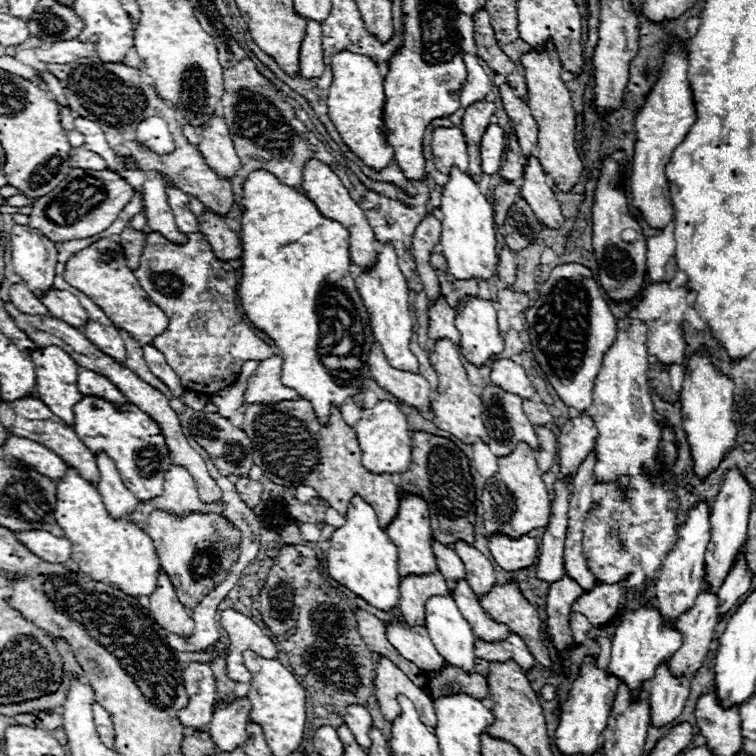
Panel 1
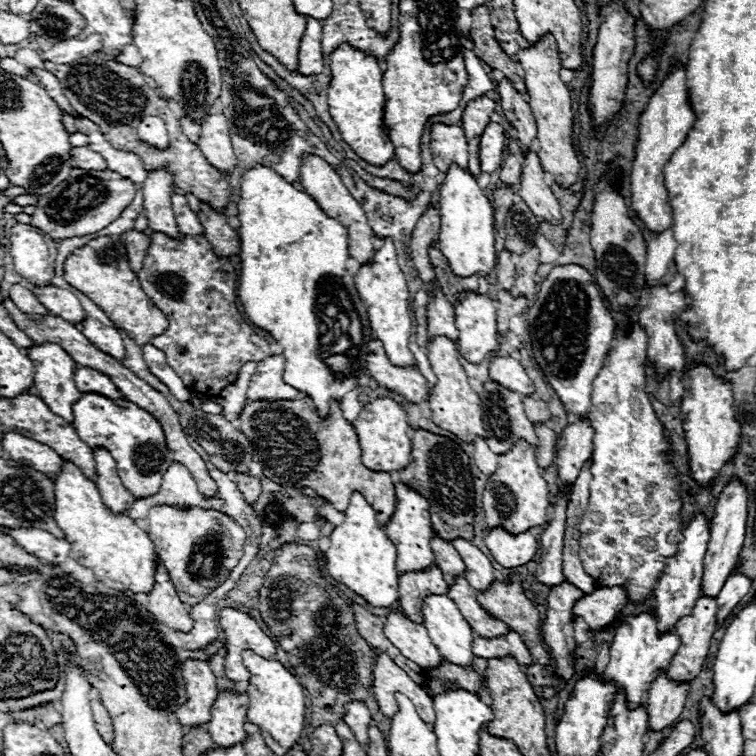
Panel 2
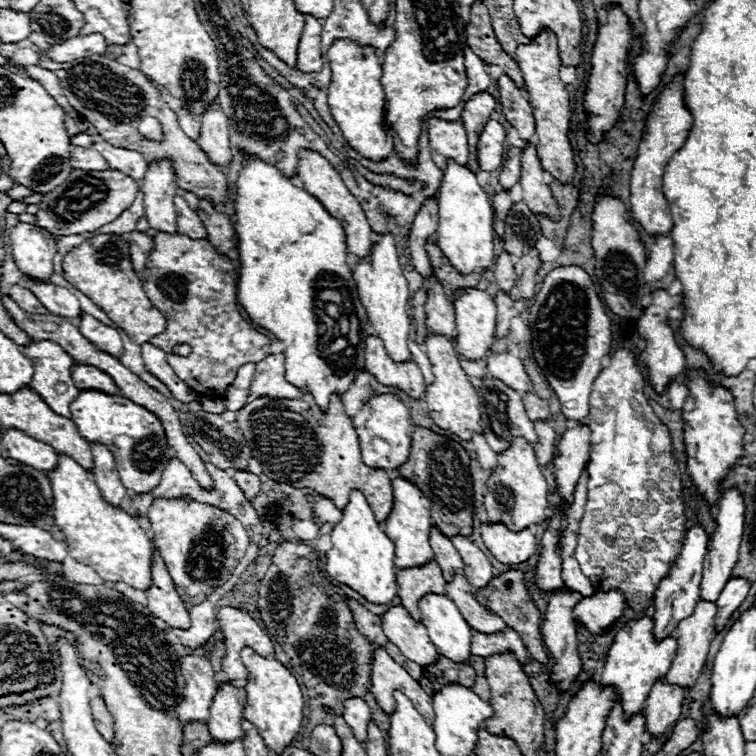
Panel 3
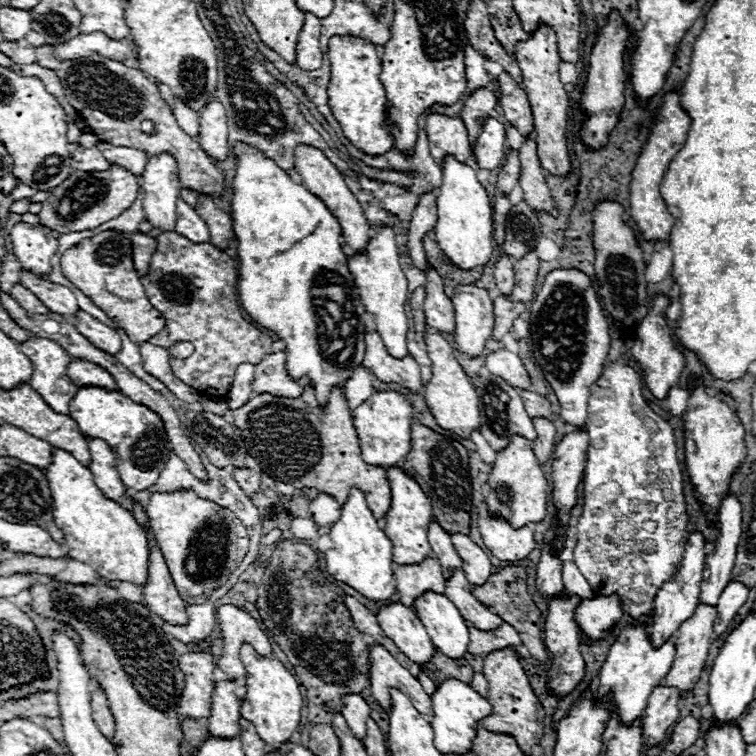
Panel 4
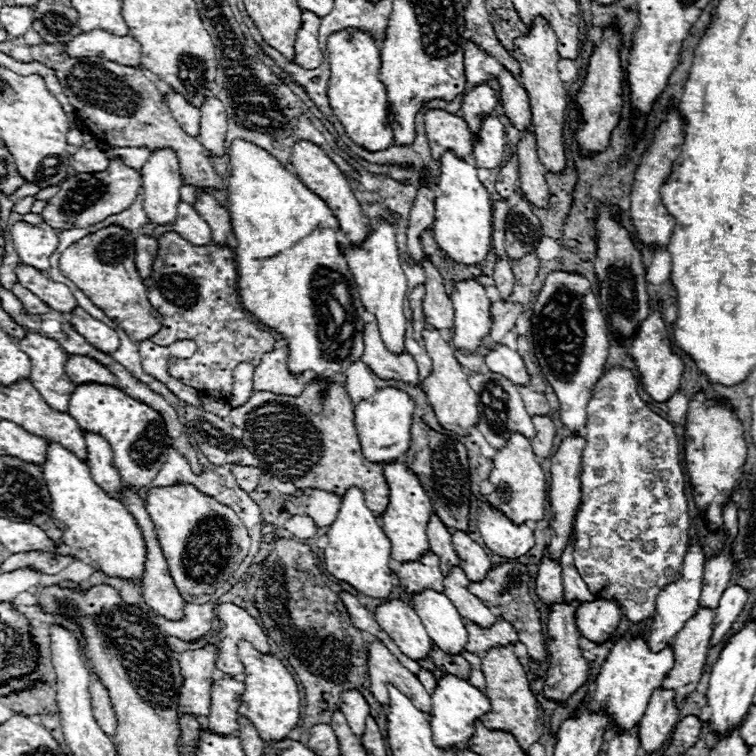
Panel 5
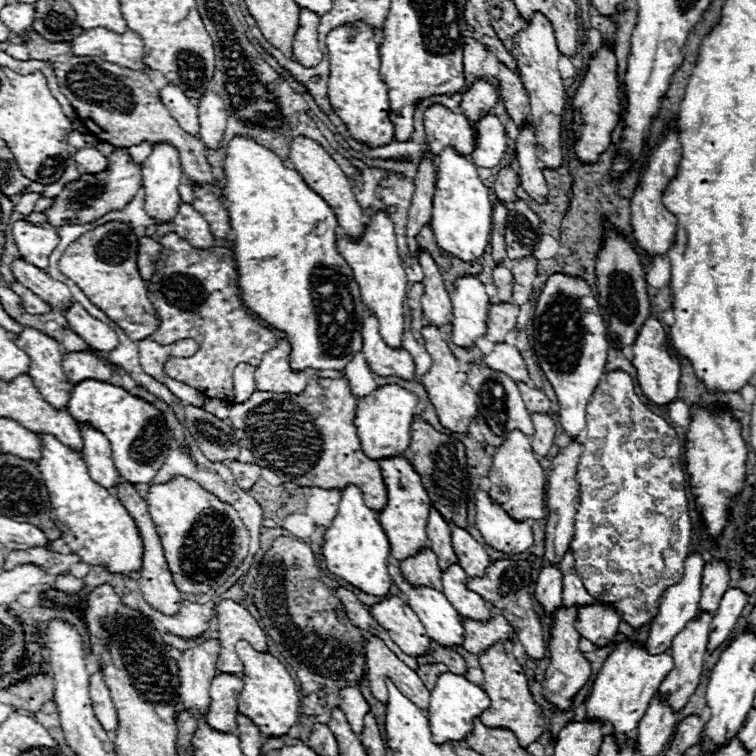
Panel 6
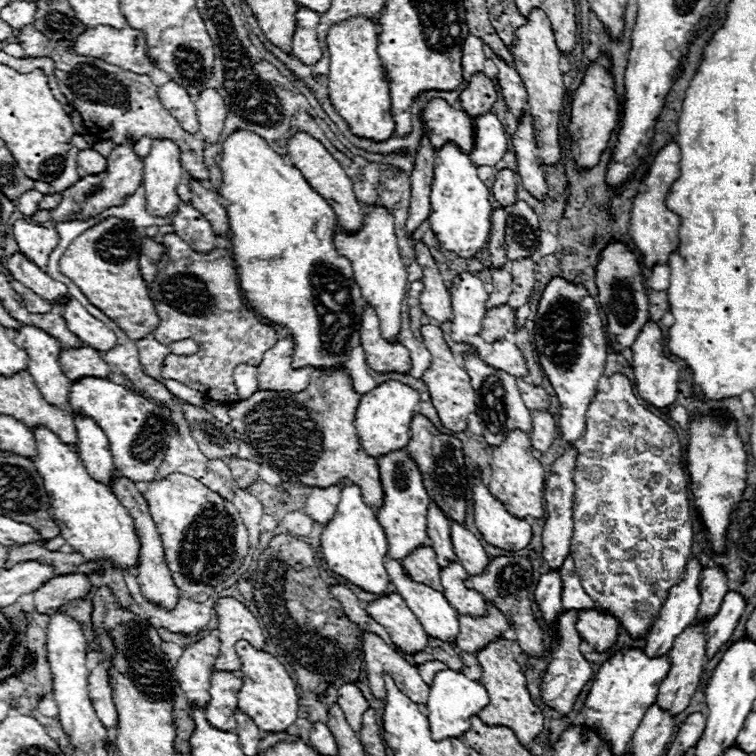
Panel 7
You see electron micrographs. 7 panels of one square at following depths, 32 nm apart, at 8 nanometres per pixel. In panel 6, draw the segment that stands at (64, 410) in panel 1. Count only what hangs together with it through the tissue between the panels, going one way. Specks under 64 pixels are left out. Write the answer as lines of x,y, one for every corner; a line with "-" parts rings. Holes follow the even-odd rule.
24,328
20,336
8,332
8,336
10,340
14,340
14,344
18,344
18,348
22,348
30,356
28,374
34,380
38,392
42,392
44,400
52,408
66,410
74,384
66,378
62,370
62,344
34,328

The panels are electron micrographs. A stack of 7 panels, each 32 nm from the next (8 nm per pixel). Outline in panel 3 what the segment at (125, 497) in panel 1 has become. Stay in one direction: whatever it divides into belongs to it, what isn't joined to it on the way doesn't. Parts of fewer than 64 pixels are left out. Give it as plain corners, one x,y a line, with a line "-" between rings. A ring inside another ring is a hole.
90,444
90,450
94,456
94,482
98,484
102,496
120,508
124,498
128,498
128,490
120,482
112,452
104,444

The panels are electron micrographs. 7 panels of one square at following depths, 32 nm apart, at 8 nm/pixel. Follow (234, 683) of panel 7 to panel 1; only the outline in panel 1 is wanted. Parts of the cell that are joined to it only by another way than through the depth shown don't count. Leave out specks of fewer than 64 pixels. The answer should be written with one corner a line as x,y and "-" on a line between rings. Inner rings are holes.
234,700
230,704
218,704
214,708
208,732
220,752
232,752
234,748
242,748
246,744
250,710
250,700

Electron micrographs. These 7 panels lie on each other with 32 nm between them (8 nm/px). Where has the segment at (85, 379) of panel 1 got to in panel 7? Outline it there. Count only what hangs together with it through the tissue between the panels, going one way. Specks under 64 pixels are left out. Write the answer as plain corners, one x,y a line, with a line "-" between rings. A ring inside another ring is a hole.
90,346
64,348
60,352
60,364
62,364
62,372
66,372
70,380
78,380
78,376
110,378
108,364
102,360
100,352

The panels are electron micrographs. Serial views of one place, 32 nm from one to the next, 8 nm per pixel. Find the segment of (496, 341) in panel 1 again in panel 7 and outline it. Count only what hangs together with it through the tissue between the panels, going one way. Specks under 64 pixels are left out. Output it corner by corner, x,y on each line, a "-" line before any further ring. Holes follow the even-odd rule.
464,272
454,278
452,288
452,340
458,344
470,344
472,336
482,332
482,320
486,318
488,292
476,274

